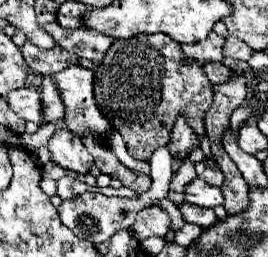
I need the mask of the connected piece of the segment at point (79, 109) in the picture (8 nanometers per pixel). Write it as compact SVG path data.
M72 65L60 73L54 73L52 77L66 107L64 121L68 131L76 135L82 133L108 135L112 127L108 125L106 117L100 113L100 109L96 109L94 103L92 93L94 73L82 65Z

